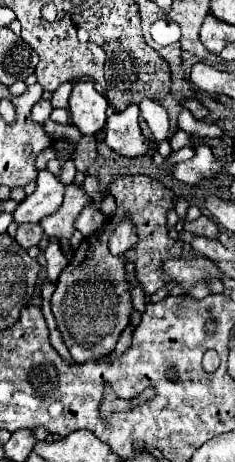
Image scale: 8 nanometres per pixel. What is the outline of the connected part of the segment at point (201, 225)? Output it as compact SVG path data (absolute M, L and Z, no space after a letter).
M198 217L194 221L186 221L184 229L194 233L194 235L204 235L204 237L218 237L218 225L210 217Z

